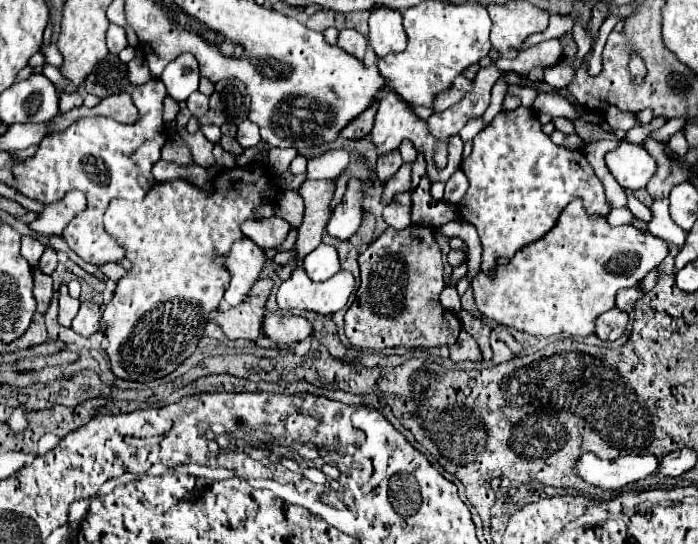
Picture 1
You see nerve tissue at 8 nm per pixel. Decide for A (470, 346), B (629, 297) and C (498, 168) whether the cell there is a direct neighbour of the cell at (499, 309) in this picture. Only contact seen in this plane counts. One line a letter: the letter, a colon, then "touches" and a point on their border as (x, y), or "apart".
A: apart
B: touches (622, 289)
C: touches (557, 222)

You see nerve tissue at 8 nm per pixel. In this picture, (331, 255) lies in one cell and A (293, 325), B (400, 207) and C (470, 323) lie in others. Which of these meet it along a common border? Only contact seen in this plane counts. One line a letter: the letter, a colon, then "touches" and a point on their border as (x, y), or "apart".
A: apart
B: apart
C: apart

